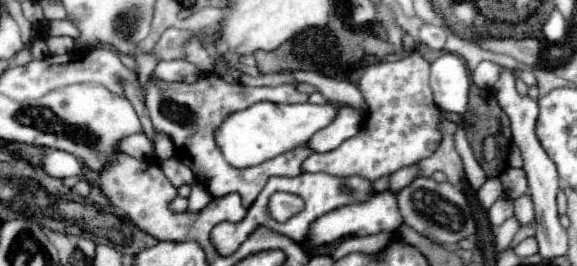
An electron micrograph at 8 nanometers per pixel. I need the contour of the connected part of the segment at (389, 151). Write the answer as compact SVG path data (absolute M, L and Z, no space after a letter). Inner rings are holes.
M413 51L403 61L371 65L365 69L359 89L367 101L368 114L357 135L327 153L312 153L303 161L303 171L321 171L335 177L363 177L377 181L403 167L415 165L439 147L441 115L427 83L427 61Z

